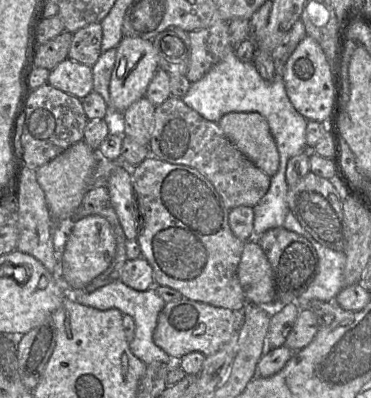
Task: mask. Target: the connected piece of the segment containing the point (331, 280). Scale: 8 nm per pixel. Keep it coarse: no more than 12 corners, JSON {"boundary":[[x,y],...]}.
{"boundary":[[289,210],[283,224],[305,237],[318,256],[318,272],[294,302],[335,301],[344,288],[344,252],[319,244]]}

